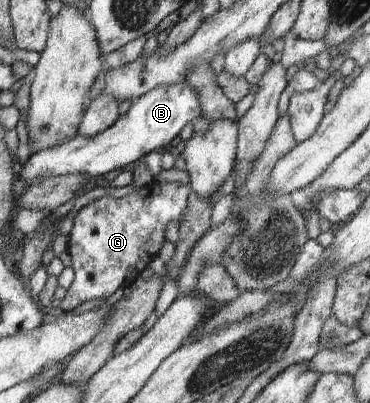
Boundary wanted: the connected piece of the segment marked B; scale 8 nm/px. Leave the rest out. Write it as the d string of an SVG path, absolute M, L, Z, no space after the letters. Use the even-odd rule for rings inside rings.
M187 81L166 86L156 86L132 101L129 110L119 116L108 130L92 137L82 137L80 134L62 142L54 148L38 150L29 156L23 164L20 178L26 184L42 178L52 178L60 175L82 173L91 176L103 176L108 172L132 169L145 154L164 148L180 134L186 124L193 123L202 112L198 94L190 88Z

